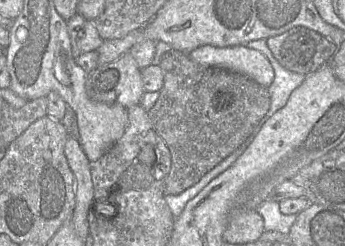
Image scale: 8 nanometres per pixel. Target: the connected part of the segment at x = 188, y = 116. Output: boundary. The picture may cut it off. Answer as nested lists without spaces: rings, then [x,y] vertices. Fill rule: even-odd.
[[[171,49],[170,51],[164,53],[159,66],[163,71],[164,84],[160,91],[158,100],[148,113],[155,131],[164,140],[171,153],[170,172],[166,175],[164,179],[161,179],[162,192],[165,196],[178,195],[184,192],[186,189],[195,185],[206,173],[208,173],[231,153],[233,153],[252,134],[253,129],[267,113],[270,107],[270,96],[268,92],[268,87],[260,85],[247,75],[221,67],[199,64],[191,60],[187,53],[181,52],[176,49]]]

